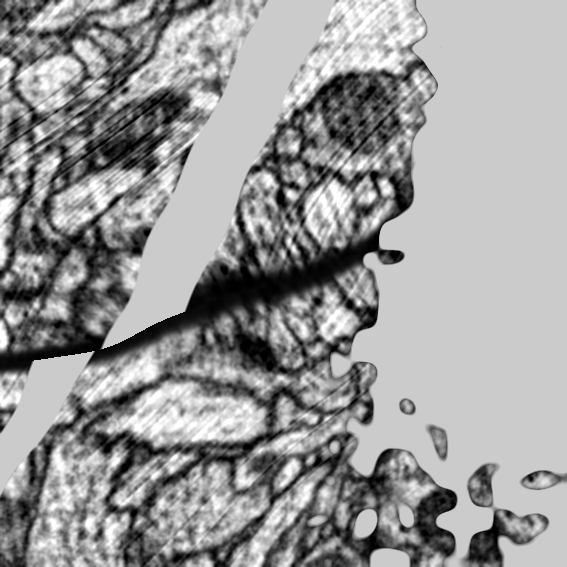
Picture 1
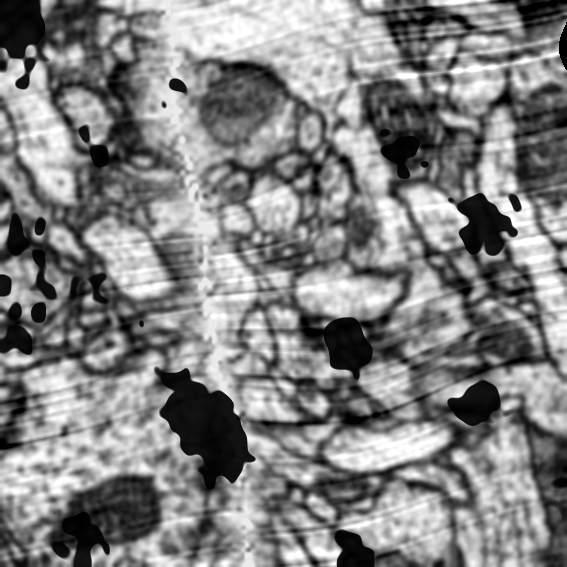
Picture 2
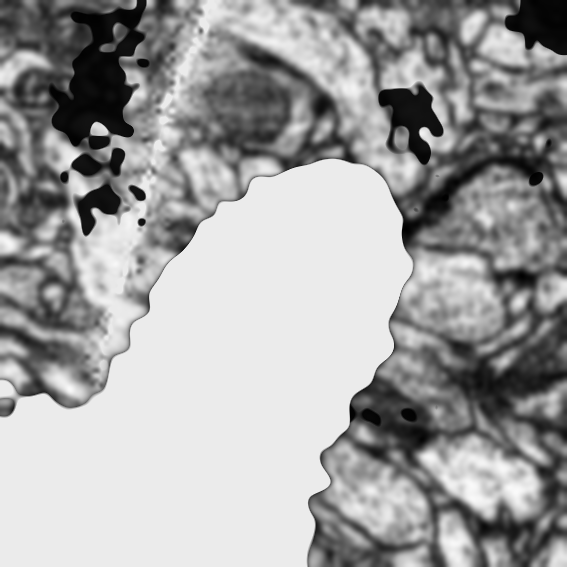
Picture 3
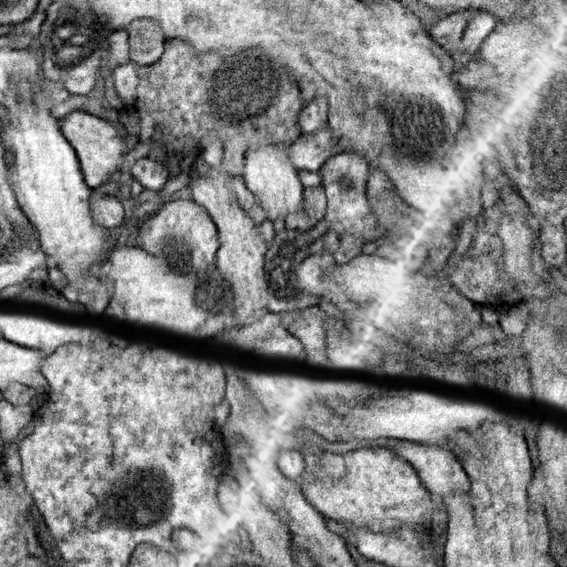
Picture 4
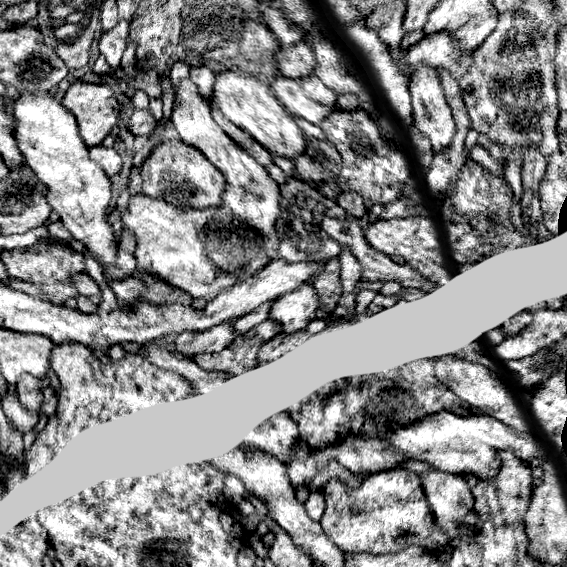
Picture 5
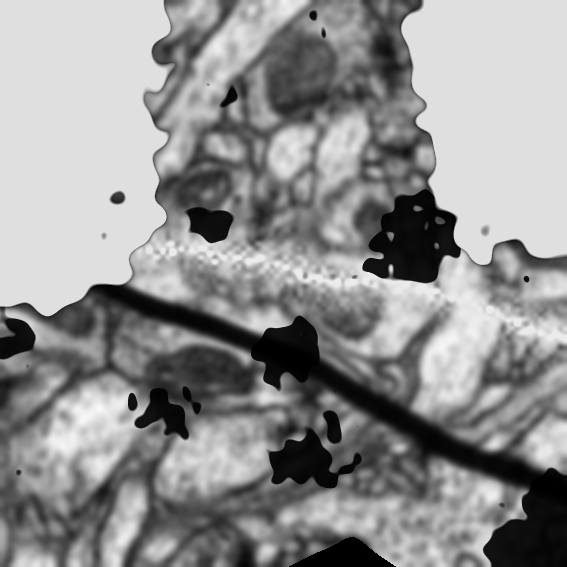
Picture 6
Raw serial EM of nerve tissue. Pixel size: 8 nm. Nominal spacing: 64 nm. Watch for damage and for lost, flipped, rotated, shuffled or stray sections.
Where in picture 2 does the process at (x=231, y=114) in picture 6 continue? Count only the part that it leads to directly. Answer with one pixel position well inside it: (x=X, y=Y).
(x=310, y=131)

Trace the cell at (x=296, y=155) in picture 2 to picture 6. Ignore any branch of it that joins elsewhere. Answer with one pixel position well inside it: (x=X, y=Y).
(x=223, y=145)

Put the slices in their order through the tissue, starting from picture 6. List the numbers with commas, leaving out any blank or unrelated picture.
6, 3, 5, 4, 1, 2

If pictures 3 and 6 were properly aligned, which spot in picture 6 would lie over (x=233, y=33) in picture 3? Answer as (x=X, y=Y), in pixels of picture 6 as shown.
(x=313, y=0)

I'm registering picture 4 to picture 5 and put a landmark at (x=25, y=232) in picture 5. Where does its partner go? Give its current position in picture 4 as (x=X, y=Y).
(x=21, y=283)

